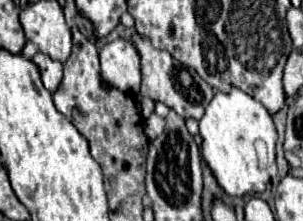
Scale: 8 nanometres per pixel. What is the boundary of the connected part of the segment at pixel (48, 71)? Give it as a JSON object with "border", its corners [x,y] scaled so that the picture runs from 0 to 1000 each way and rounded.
{"border":[[[119,240],[112,258],[112,285],[132,303],[139,321],[139,367],[145,367],[145,394],[172,421],[185,421],[198,367],[205,367],[205,285],[198,276],[172,276],[165,258],[152,258],[145,240]]]}

